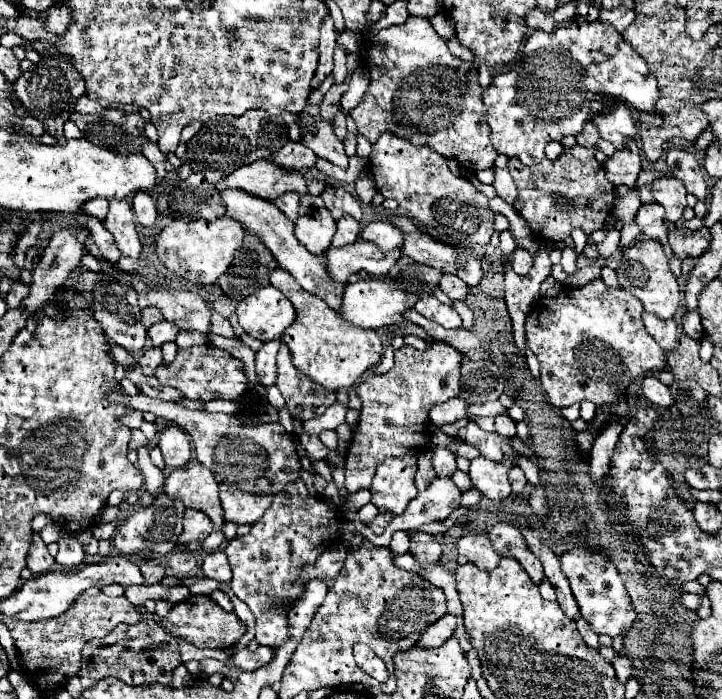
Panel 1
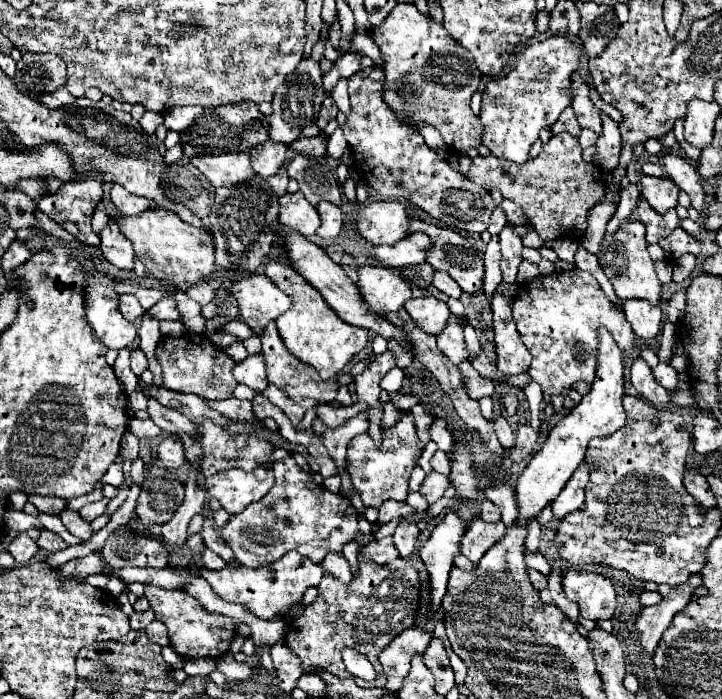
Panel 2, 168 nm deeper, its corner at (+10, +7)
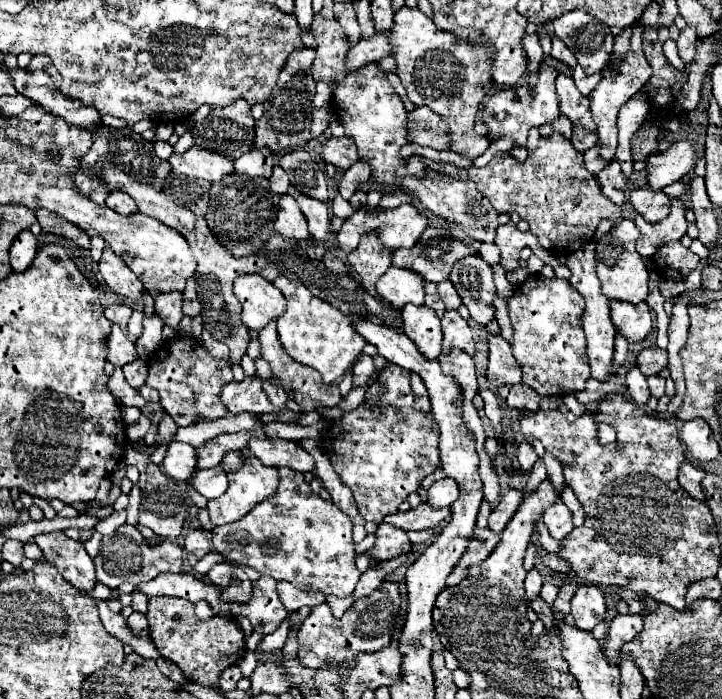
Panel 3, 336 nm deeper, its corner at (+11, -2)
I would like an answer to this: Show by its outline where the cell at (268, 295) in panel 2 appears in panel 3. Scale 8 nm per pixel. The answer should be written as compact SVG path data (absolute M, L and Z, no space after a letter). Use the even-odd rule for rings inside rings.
M256 273L242 275L234 281L234 295L242 303L242 321L252 331L260 331L286 311L284 295Z

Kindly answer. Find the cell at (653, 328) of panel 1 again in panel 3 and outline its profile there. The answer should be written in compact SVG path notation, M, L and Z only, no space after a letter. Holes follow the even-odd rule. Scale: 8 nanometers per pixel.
M612 301L610 303L610 317L614 327L630 341L640 343L648 337L648 333L654 327L652 311L646 303L624 303L624 301Z

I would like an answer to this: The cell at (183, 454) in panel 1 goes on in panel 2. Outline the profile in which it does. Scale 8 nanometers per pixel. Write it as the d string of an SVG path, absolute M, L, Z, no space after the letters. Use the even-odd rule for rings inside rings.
M163 438L163 442L159 444L157 458L165 464L165 468L179 468L185 462L183 444L175 438Z

